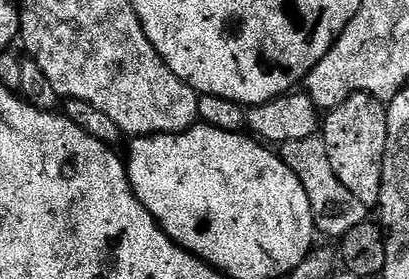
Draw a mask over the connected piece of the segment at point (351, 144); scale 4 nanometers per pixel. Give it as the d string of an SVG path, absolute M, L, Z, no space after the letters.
M354 92L348 100L341 102L336 108L332 108L326 113L325 119L321 124L321 135L325 142L325 150L329 150L329 163L333 165L333 174L337 174L337 178L341 178L341 183L343 183L368 210L374 209L381 198L381 170L383 169L383 159L385 158L385 138L387 137L387 110L384 101L375 100L368 92Z

